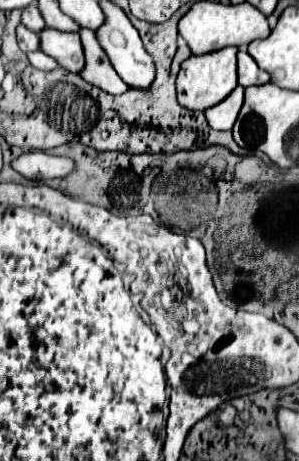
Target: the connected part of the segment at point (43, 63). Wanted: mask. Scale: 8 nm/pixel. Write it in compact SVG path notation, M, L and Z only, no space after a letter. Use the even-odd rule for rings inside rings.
M42 50L30 52L30 54L28 54L28 60L30 60L30 64L32 64L34 68L38 68L38 70L56 70L56 68L60 68L60 64L58 64L52 56L44 54Z

